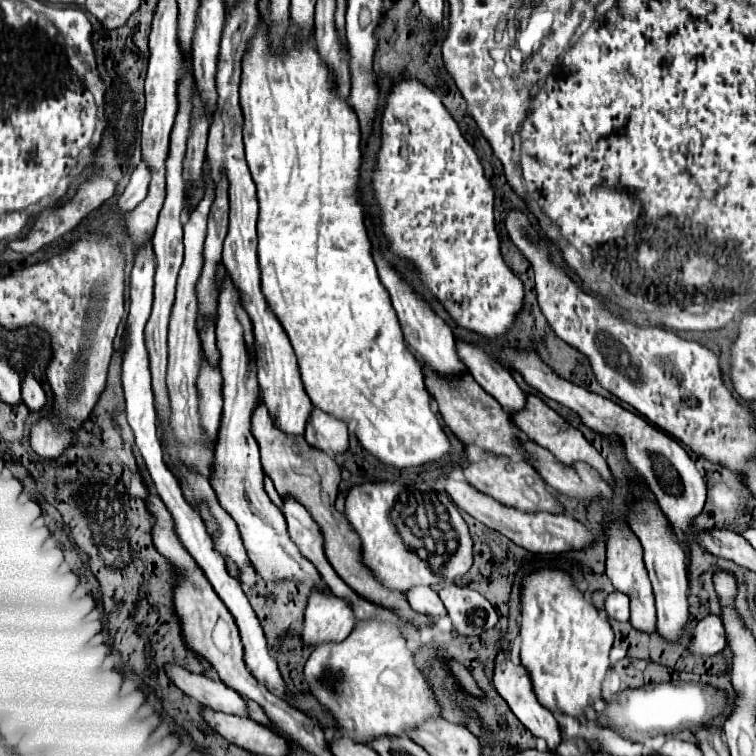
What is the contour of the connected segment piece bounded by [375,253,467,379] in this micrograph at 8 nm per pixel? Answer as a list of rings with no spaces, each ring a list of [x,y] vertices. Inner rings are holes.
[[[375,253],[375,265],[379,271],[379,279],[381,283],[387,287],[389,295],[391,295],[391,303],[393,309],[397,313],[401,331],[403,331],[403,339],[407,343],[407,347],[417,355],[419,361],[423,361],[423,365],[427,369],[431,369],[435,375],[443,377],[443,379],[459,379],[463,373],[467,373],[465,363],[459,359],[457,349],[455,349],[455,337],[451,333],[451,327],[433,313],[433,309],[413,293],[413,289],[409,289],[405,285],[405,281],[401,279],[399,273],[395,273],[395,269],[379,255]]]

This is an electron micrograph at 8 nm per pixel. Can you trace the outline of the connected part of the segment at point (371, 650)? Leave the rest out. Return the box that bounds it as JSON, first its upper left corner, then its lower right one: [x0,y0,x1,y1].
[305,621,441,745]

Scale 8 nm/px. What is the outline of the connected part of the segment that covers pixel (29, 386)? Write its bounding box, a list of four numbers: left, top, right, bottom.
[21,373,47,413]

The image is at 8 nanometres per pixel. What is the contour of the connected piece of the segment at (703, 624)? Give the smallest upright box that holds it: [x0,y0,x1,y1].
[687,615,727,657]

